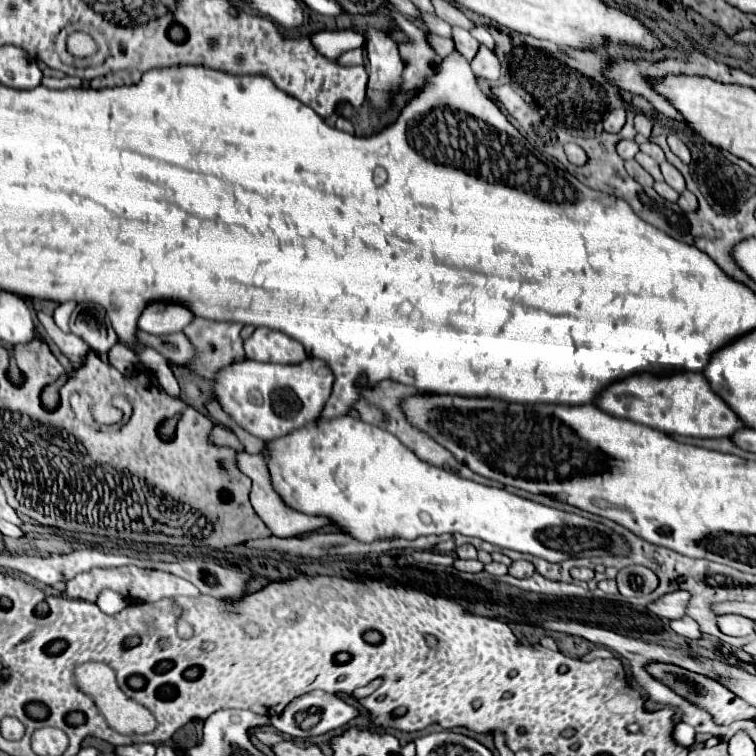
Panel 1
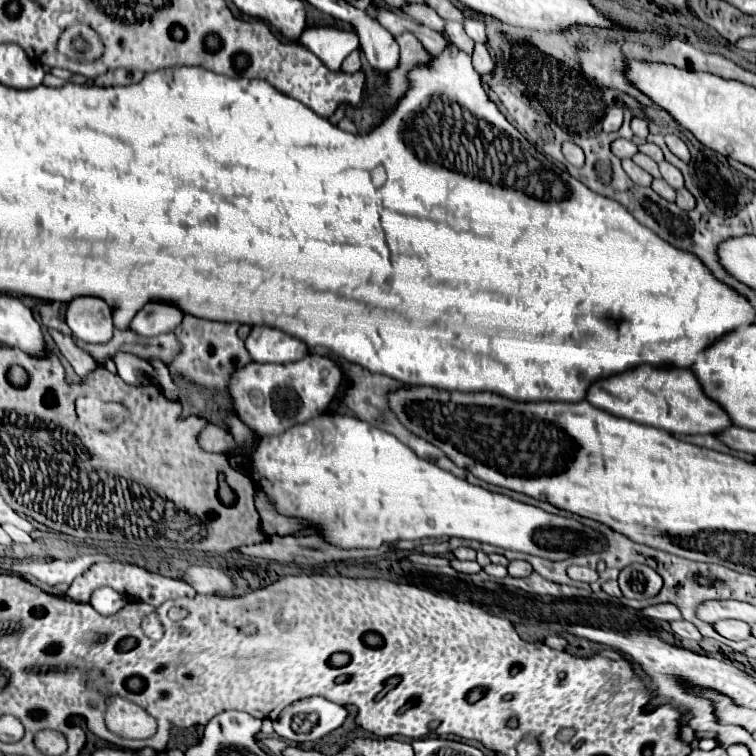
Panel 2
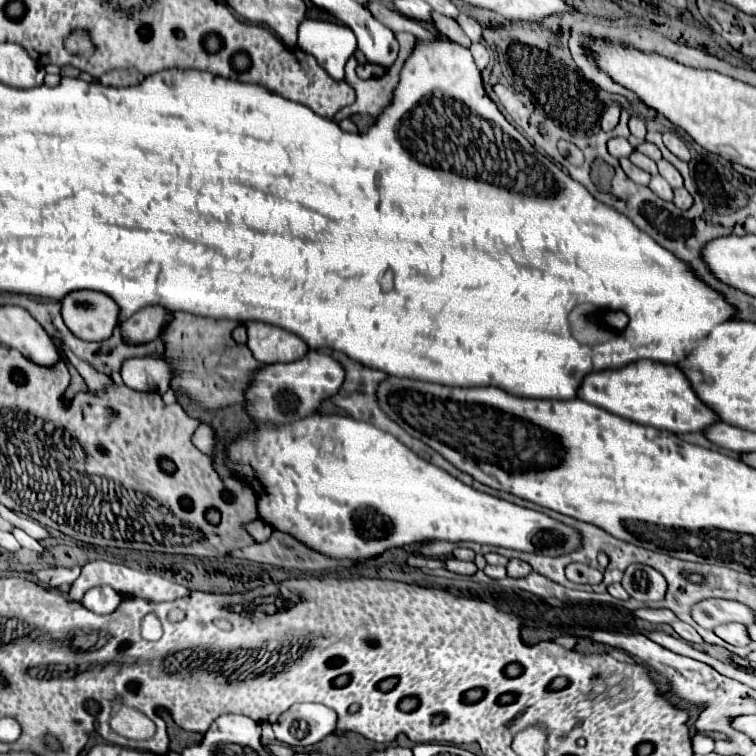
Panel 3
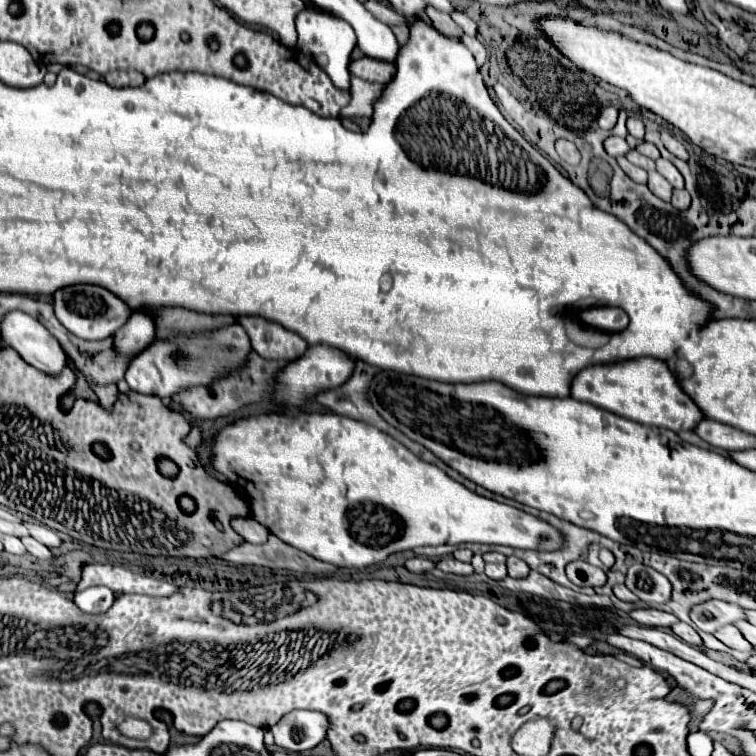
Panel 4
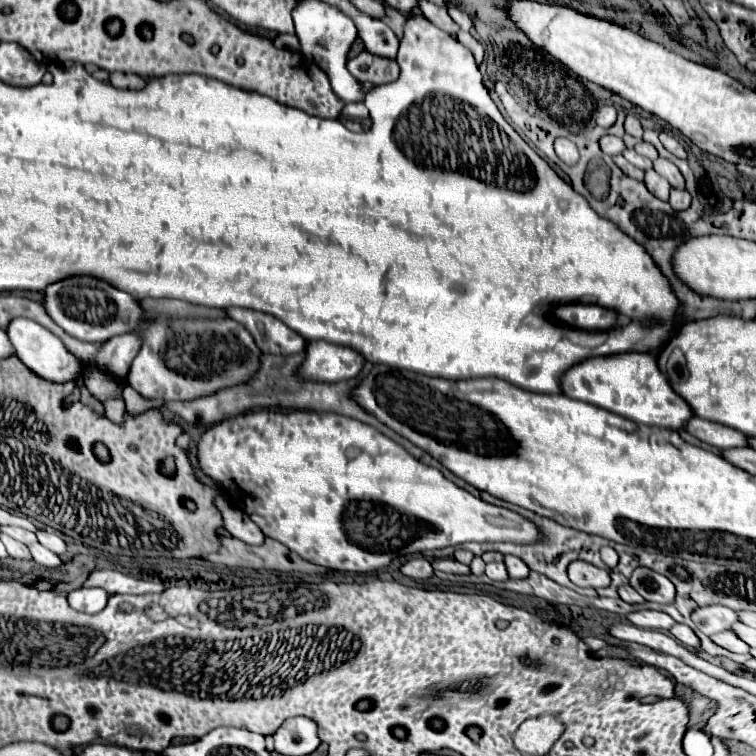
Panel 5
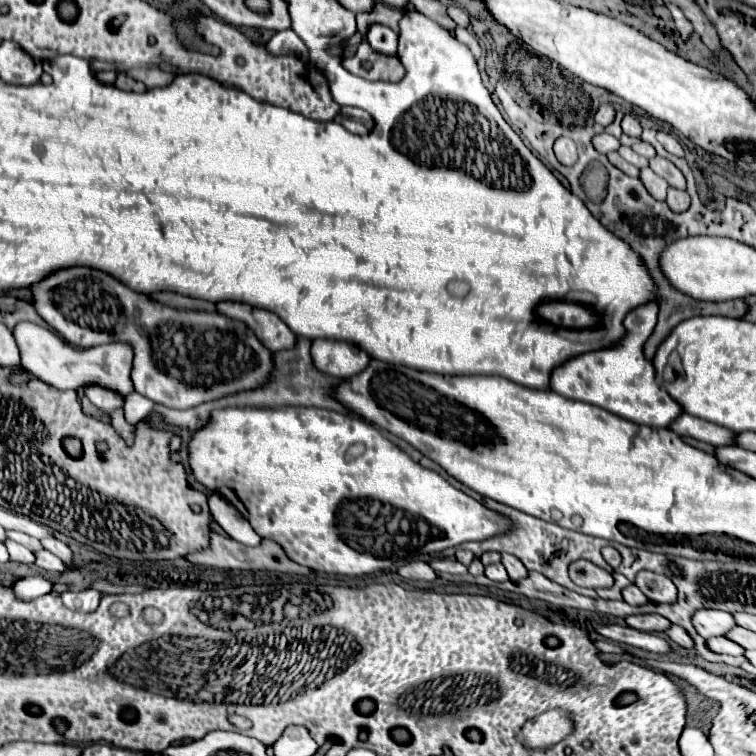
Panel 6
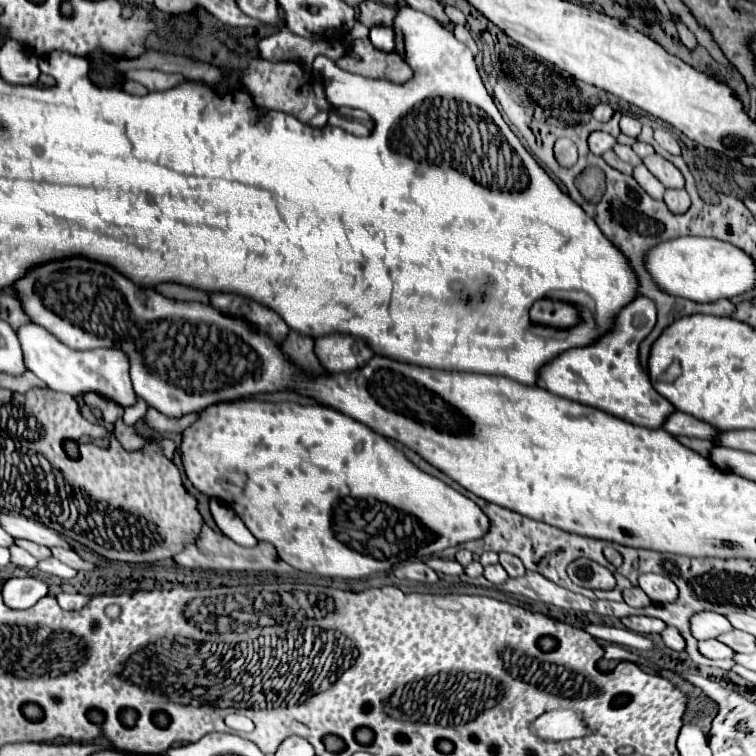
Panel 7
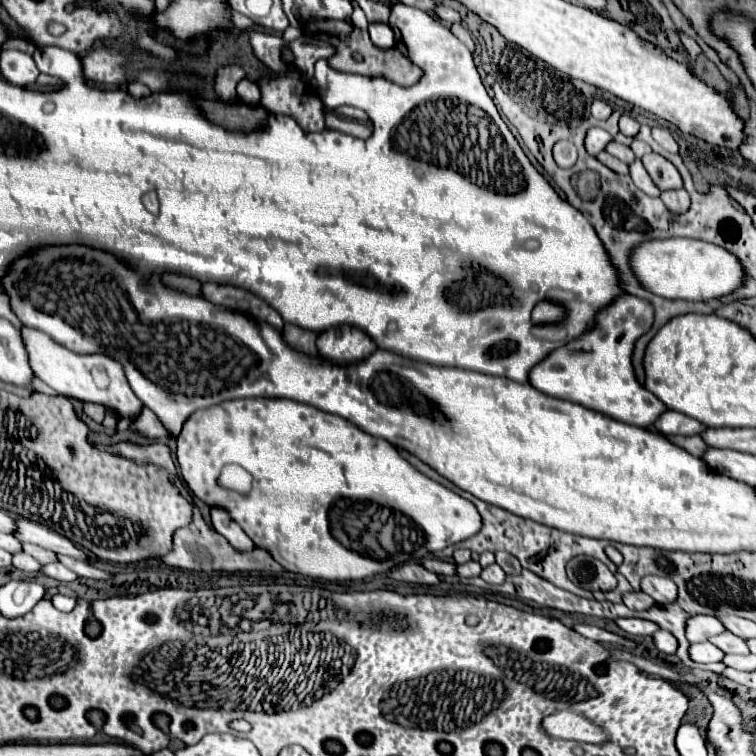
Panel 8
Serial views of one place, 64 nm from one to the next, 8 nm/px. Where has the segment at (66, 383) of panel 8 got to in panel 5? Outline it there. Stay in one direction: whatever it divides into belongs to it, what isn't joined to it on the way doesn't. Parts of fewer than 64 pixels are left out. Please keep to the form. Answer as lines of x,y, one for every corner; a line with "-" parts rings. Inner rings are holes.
16,318
16,320
12,320
12,324
8,324
6,332
8,332
8,338
10,338
18,358
38,376
44,376
46,380
52,380
52,382
68,382
68,380
76,380
82,374
80,362
76,360
76,356
72,356
50,330
36,324
34,320
-
126,332
126,334
114,336
100,348
96,362
100,368
108,370
110,374
126,378
130,362
136,358
140,344
142,340
138,332

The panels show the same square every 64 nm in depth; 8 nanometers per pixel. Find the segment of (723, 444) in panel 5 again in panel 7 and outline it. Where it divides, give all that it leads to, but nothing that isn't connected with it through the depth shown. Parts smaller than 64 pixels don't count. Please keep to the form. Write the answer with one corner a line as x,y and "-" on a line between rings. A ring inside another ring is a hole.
674,412
662,426
666,432
674,434
674,436
694,436
694,438
702,438
702,440
712,440
716,442
720,436
720,430
716,430
714,426
710,426
708,422
702,422
698,418
692,418
690,414
684,412

